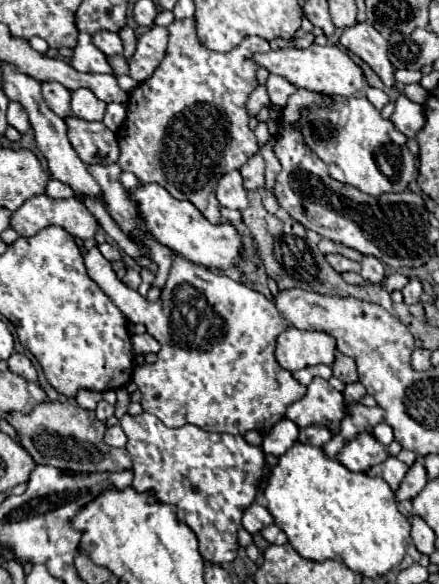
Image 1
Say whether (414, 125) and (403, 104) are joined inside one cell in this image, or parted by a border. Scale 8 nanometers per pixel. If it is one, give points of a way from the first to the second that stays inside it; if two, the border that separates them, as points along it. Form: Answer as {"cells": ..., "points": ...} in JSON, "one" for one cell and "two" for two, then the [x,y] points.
{"cells":"one","points":[[409,115]]}

